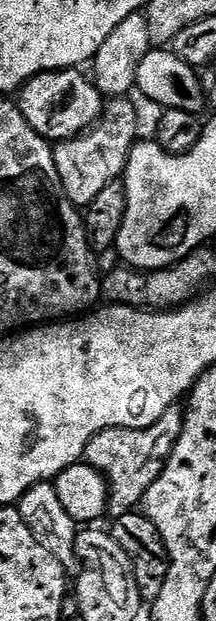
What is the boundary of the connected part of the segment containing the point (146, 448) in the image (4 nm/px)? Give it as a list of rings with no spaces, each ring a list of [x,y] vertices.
[[[176,403],[169,406],[165,415],[161,415],[161,419],[157,419],[157,423],[149,427],[113,427],[103,429],[97,435],[93,435],[93,439],[89,439],[85,461],[107,482],[107,513],[112,518],[138,510],[142,506],[144,495],[161,475],[181,435],[184,412],[184,406]]]

